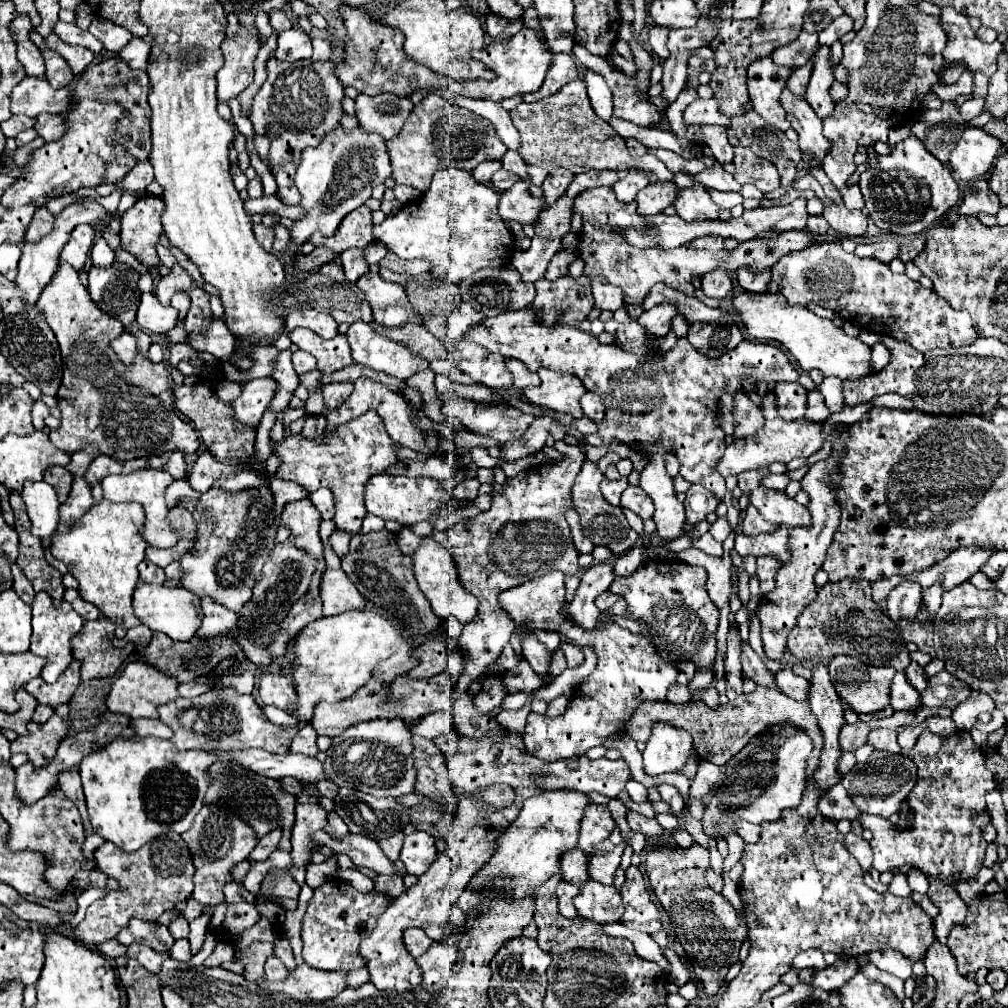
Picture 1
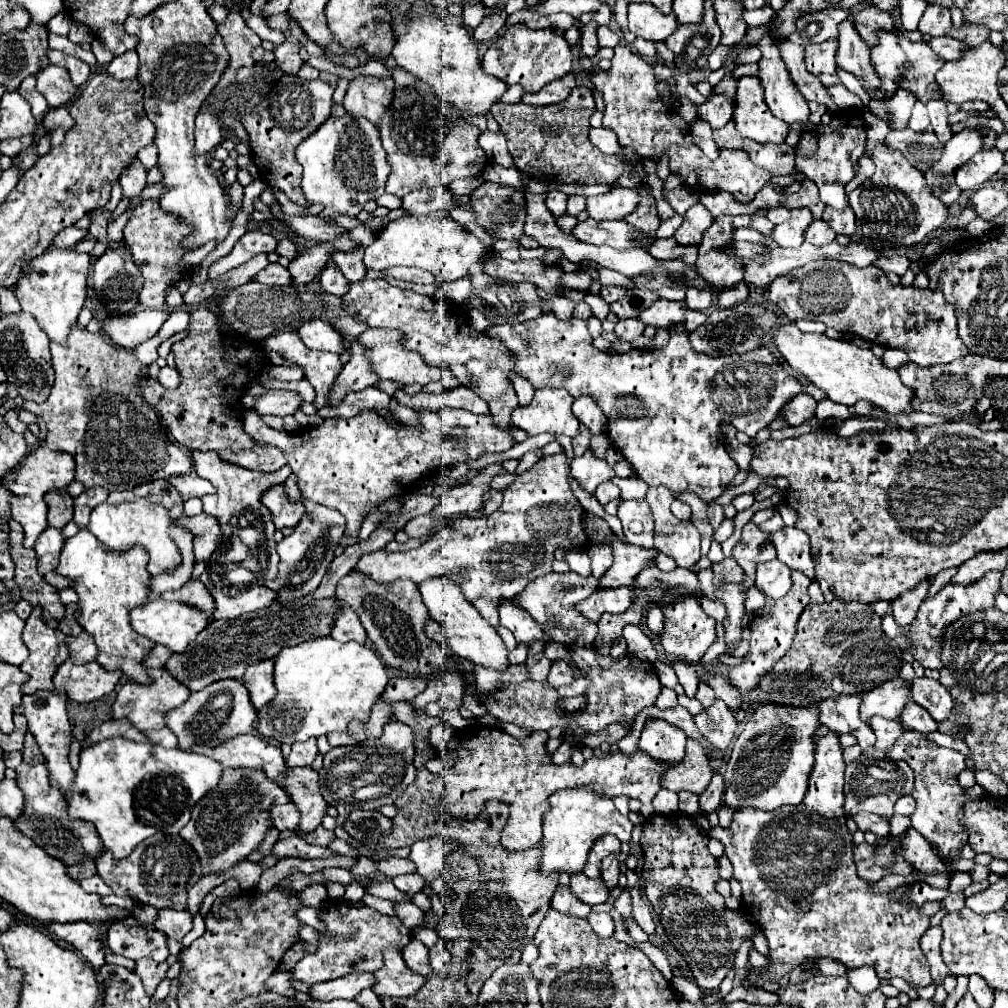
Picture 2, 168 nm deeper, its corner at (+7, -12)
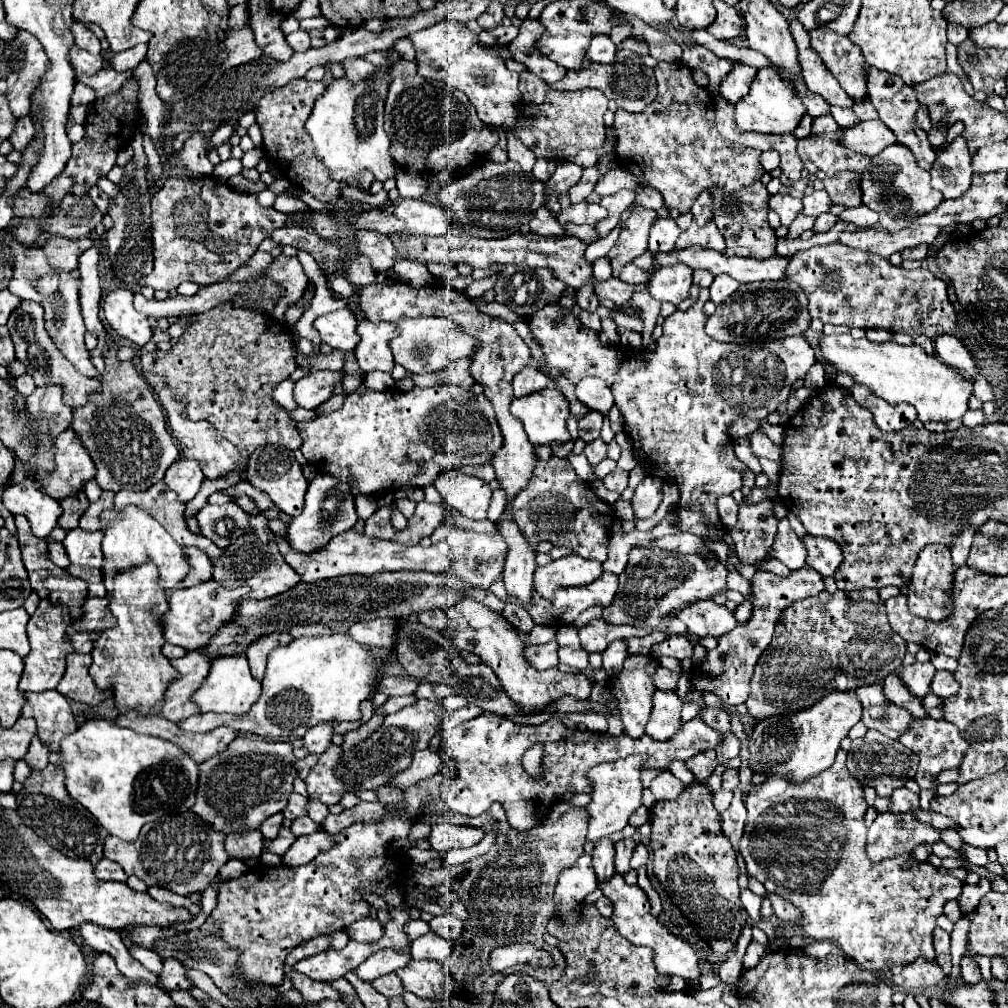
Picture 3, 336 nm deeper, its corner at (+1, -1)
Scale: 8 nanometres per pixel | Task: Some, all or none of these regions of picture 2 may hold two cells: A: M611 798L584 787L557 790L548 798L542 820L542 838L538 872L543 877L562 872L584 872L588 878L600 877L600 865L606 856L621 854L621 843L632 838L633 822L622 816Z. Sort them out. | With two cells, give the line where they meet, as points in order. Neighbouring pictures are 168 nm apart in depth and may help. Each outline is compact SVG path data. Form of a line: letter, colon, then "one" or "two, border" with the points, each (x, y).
A: two, border (621, 842), (612, 833), (604, 833), (590, 846), (582, 870)

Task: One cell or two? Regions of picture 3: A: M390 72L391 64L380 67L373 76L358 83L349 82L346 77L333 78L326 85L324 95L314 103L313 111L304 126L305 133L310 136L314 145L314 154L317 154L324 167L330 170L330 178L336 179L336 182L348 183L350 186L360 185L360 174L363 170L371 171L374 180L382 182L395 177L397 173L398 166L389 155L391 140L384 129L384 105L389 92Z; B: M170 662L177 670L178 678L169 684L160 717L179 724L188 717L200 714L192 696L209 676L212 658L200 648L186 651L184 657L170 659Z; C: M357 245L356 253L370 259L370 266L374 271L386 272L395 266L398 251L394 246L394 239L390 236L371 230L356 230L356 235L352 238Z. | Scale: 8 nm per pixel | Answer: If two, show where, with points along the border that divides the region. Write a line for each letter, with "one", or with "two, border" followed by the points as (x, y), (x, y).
A: one
B: one
C: one

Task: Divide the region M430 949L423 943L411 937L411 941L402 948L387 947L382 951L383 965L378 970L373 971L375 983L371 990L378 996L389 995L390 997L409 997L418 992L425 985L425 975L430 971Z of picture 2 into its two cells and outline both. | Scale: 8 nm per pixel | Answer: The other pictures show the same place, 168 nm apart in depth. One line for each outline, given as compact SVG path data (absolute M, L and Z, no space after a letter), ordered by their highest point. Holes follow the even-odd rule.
M411 937L411 941L402 948L402 958L405 964L414 974L425 976L430 971L430 949L427 949L423 943Z
M387 947L382 951L383 965L373 971L375 983L371 990L378 996L409 997L425 985L425 977L414 974L405 964L402 951L397 947Z

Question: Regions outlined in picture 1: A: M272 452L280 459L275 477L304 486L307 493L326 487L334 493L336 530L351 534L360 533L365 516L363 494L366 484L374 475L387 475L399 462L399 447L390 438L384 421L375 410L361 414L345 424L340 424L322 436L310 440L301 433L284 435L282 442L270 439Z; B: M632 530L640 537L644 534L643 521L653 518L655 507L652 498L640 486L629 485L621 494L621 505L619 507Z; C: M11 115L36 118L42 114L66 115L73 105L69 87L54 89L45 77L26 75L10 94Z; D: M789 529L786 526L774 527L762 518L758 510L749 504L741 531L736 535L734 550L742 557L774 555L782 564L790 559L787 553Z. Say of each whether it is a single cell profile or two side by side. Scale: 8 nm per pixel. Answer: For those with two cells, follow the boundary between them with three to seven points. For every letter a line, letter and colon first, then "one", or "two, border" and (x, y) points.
A: one
B: two, border (621, 506), (631, 509), (642, 521)
C: one
D: two, border (775, 529), (753, 536), (740, 532)

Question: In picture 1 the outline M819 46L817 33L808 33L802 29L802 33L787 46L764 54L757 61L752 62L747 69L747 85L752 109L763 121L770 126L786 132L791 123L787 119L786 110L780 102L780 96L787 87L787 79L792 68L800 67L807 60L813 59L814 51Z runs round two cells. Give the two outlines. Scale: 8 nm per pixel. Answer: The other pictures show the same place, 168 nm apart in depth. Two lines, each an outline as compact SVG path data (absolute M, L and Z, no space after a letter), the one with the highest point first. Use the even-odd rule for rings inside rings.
M802 33L787 46L768 53L773 62L784 67L796 68L802 66L807 60L813 59L814 51L819 46L817 33Z
M768 54L752 62L747 69L752 109L763 118L763 121L784 133L790 129L791 123L780 102L780 96L787 87L791 69L774 63Z

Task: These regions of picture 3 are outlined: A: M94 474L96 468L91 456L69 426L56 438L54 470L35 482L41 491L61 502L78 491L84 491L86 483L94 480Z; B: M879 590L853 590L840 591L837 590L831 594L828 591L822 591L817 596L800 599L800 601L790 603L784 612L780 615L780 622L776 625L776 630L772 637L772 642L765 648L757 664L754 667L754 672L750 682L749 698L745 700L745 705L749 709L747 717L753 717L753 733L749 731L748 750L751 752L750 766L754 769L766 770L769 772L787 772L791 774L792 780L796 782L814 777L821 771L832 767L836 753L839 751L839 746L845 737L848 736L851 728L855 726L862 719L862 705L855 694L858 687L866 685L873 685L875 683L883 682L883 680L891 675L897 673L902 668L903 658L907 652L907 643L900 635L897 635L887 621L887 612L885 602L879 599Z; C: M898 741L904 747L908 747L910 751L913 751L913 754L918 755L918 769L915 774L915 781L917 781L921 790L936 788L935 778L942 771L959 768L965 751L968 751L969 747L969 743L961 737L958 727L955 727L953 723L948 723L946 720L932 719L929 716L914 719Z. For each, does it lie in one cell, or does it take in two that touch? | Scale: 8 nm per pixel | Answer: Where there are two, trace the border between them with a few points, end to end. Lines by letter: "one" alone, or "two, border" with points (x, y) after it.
A: one
B: two, border (854, 690), (834, 689), (806, 708), (789, 714), (768, 716), (755, 722)
C: one

